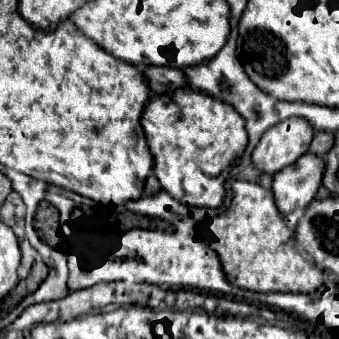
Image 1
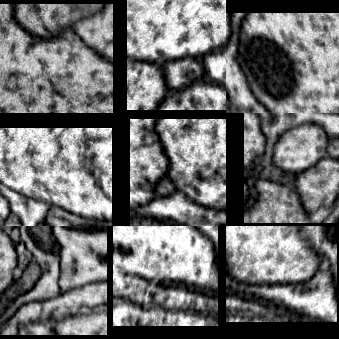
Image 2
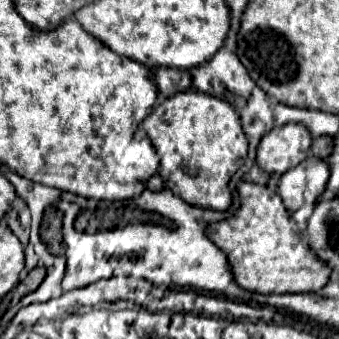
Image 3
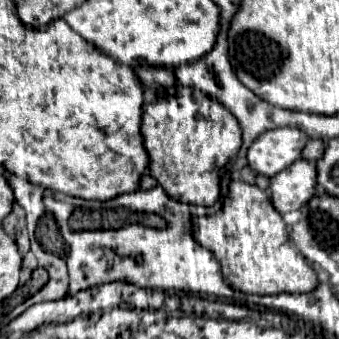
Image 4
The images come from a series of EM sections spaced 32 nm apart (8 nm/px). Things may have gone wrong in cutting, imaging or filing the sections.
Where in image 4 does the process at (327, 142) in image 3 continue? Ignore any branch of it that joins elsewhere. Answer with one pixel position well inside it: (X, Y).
(313, 151)

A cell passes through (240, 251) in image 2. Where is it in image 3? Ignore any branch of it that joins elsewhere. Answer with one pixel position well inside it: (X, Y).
(266, 252)

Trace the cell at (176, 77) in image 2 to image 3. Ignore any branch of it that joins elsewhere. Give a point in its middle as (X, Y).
(169, 81)

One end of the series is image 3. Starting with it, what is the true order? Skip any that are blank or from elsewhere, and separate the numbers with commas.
3, 2, 1, 4

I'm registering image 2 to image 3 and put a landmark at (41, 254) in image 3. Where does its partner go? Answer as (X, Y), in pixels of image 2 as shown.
(33, 250)

